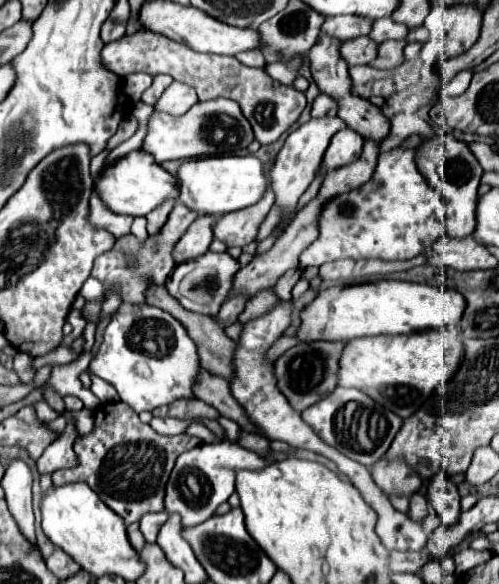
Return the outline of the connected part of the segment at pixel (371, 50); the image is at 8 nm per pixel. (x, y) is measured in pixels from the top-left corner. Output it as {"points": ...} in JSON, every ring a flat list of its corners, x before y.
{"points":[[361,36,357,40,343,42,339,48,339,54,347,62,347,66,369,64,377,56,377,44,373,40,367,40,367,36]]}

